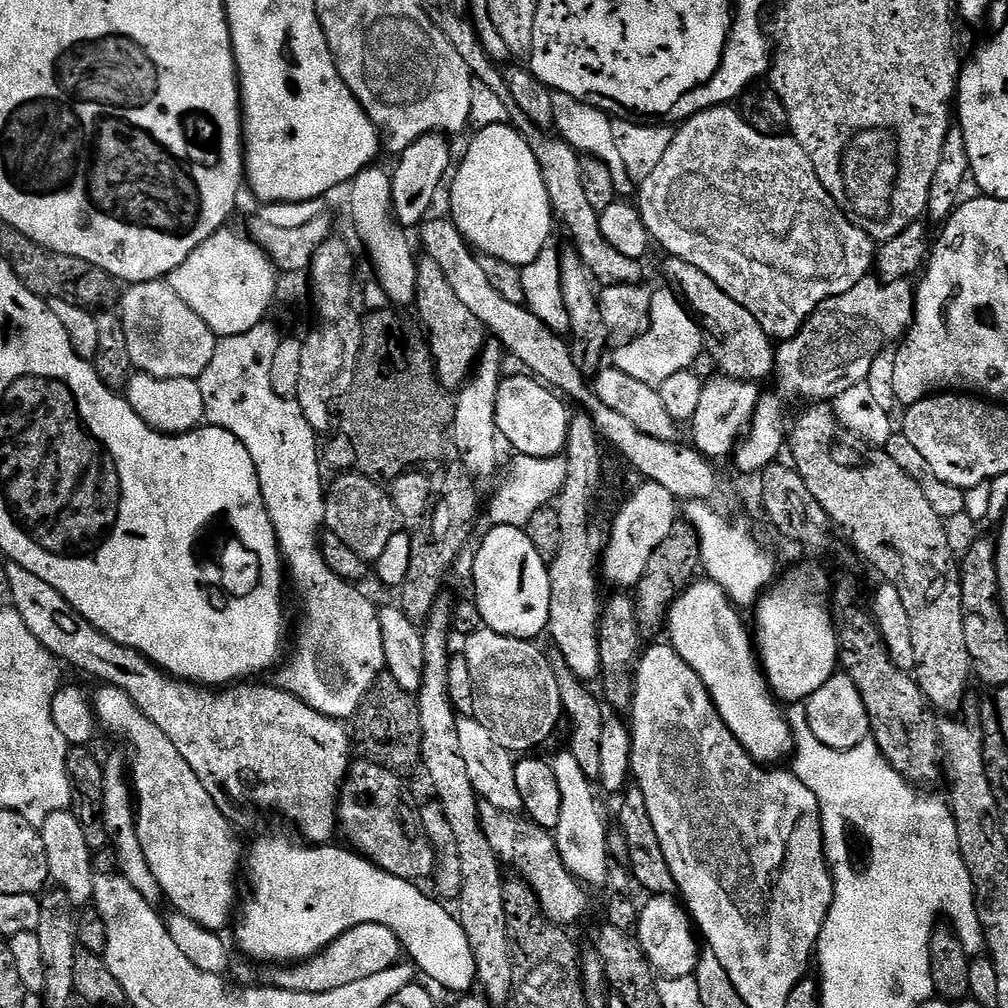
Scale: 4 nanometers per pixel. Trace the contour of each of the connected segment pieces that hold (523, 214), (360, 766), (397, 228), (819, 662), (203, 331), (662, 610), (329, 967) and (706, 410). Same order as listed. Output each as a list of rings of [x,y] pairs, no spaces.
[[[511,123],[486,126],[475,133],[476,137],[468,144],[464,161],[455,169],[452,180],[452,212],[450,218],[458,230],[477,253],[493,256],[507,264],[517,266],[533,265],[545,248],[549,247],[554,229],[552,203],[546,190],[544,171],[540,169],[534,150],[526,138]]]
[[[360,758],[360,761],[357,759],[351,765],[350,775],[339,792],[339,827],[342,829],[342,836],[349,840],[348,844],[364,859],[386,870],[386,874],[403,880],[424,882],[436,870],[434,846],[422,826],[420,808],[412,805],[400,780],[403,779],[397,773],[386,770],[380,764],[374,764],[367,758]]]
[[[373,166],[363,168],[355,178],[350,181],[352,197],[348,204],[352,207],[352,224],[356,227],[356,236],[364,243],[364,248],[368,251],[368,260],[372,263],[372,272],[376,275],[376,280],[380,283],[380,288],[396,304],[415,305],[416,302],[416,262],[417,253],[412,253],[412,244],[408,241],[408,236],[403,227],[396,223],[396,218],[392,214],[392,178],[389,169]]]
[[[792,572],[782,580],[773,583],[756,602],[754,644],[767,687],[772,687],[769,688],[771,695],[780,702],[804,702],[822,690],[822,686],[838,671],[840,647],[825,596],[830,583],[824,576],[816,580],[812,572]]]
[[[151,280],[141,284],[125,287],[125,292],[119,297],[120,312],[118,321],[124,328],[124,341],[132,359],[132,367],[137,373],[154,378],[190,378],[197,379],[210,364],[211,355],[214,354],[218,337],[211,332],[202,318],[174,294],[174,290],[164,280]]]
[[[677,522],[670,530],[670,534],[666,534],[658,550],[654,550],[654,554],[650,556],[646,574],[634,589],[638,622],[647,635],[648,632],[652,638],[659,637],[656,636],[659,632],[661,635],[668,622],[668,609],[688,589],[689,584],[697,579],[701,568],[698,530],[694,530],[694,526],[687,522]]]
[[[359,924],[322,949],[317,956],[309,956],[287,966],[273,967],[271,983],[298,994],[322,994],[326,990],[338,990],[338,986],[350,986],[350,982],[359,982],[362,978],[371,978],[381,970],[390,970],[390,966],[401,963],[401,960],[400,939],[394,930],[390,930],[390,926]]]
[[[716,374],[713,380],[704,380],[702,399],[698,401],[698,410],[690,422],[692,440],[697,452],[709,461],[717,462],[723,456],[731,457],[741,439],[742,433],[752,423],[752,414],[756,403],[760,401],[762,389],[759,383],[750,380],[735,380],[723,374]]]

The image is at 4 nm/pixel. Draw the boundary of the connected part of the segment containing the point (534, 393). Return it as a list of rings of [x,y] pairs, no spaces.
[[[531,375],[512,376],[501,379],[500,389],[498,390],[498,402],[496,403],[496,426],[501,437],[504,436],[517,449],[521,456],[558,456],[563,453],[564,443],[568,437],[568,422],[570,411],[563,404],[565,401],[553,389],[545,386],[541,381]]]

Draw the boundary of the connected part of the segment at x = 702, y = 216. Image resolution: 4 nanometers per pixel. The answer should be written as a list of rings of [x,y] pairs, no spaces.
[[[721,106],[719,108],[707,108],[705,112],[699,112],[697,116],[691,116],[683,124],[675,129],[675,136],[670,146],[666,149],[666,154],[662,157],[662,162],[651,171],[650,176],[638,184],[638,207],[640,216],[646,222],[649,237],[656,240],[666,250],[668,256],[677,256],[690,266],[698,266],[702,274],[714,278],[716,285],[723,292],[730,294],[734,302],[738,302],[766,330],[766,334],[783,342],[788,340],[795,332],[804,325],[805,320],[822,302],[834,298],[838,294],[846,294],[846,290],[853,288],[863,276],[869,275],[873,271],[876,259],[877,241],[873,240],[859,223],[851,224],[847,220],[845,209],[836,203],[836,199],[822,186],[806,150],[788,134],[779,136],[763,136],[758,130],[754,130],[747,124],[739,111],[732,106]]]

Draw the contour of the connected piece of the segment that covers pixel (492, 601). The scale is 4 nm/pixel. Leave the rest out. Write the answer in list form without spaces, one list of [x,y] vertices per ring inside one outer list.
[[[492,526],[487,529],[484,541],[476,548],[474,570],[470,581],[476,587],[474,599],[478,610],[482,610],[484,627],[492,628],[503,636],[513,636],[519,640],[535,641],[536,636],[544,636],[550,622],[550,574],[549,565],[534,550],[534,542],[530,542],[527,531],[514,526]]]

